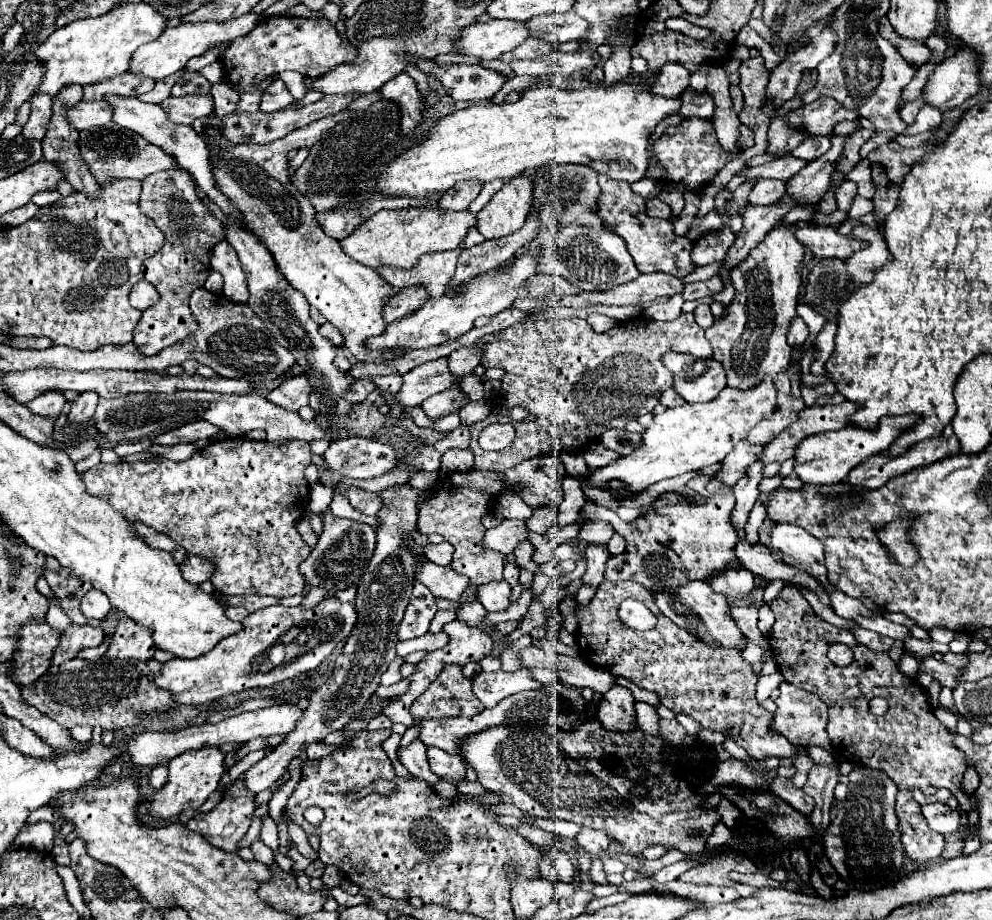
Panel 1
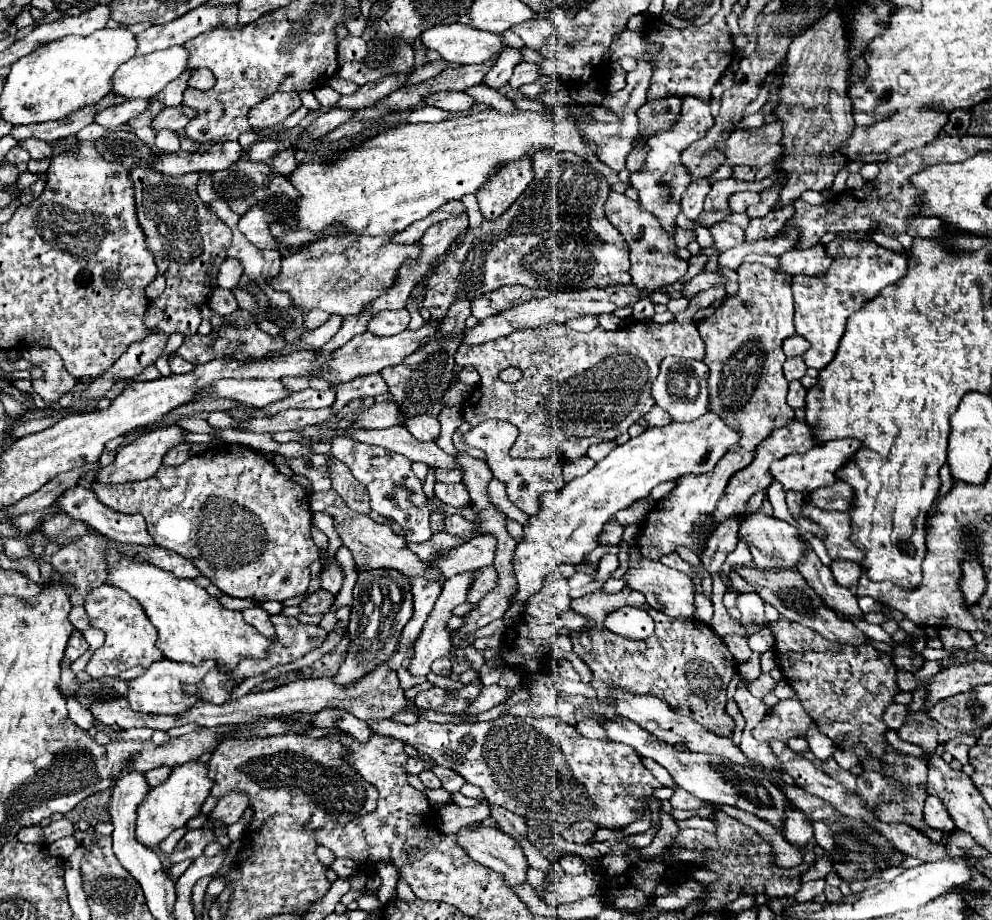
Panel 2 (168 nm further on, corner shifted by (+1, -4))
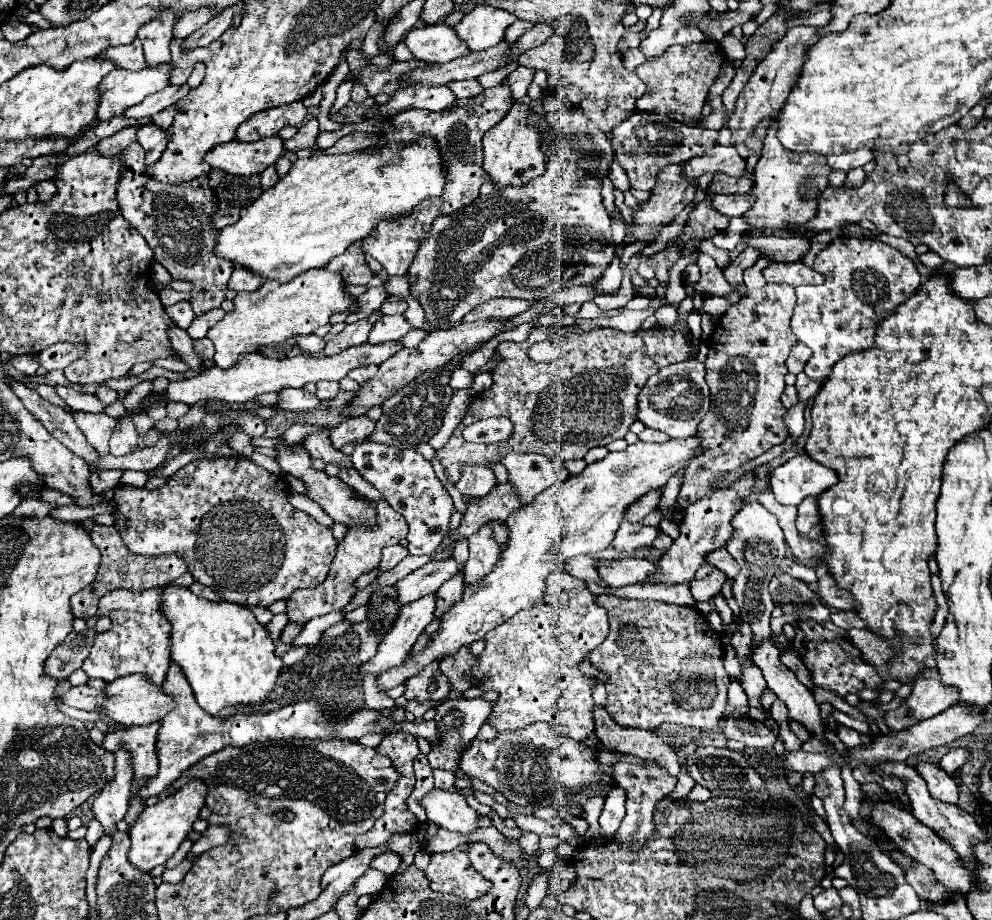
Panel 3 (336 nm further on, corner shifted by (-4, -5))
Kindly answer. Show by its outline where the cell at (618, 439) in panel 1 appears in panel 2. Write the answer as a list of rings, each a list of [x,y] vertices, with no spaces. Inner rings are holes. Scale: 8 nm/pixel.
[[[606,441],[606,443],[598,443],[598,445],[592,445],[590,449],[588,449],[588,457],[592,459],[592,461],[602,461],[612,449],[614,449],[616,445],[614,445],[614,441]]]

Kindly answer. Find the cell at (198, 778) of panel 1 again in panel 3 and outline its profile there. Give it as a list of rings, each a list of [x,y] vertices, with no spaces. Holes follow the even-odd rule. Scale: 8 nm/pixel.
[[[195,780],[195,784],[185,784],[183,788],[179,788],[179,792],[159,800],[153,806],[147,806],[147,810],[141,812],[139,820],[129,828],[131,864],[145,872],[151,872],[159,864],[165,864],[175,854],[179,844],[189,836],[193,822],[199,818],[199,812],[205,806],[203,796],[207,796],[207,788],[203,788],[203,784]]]

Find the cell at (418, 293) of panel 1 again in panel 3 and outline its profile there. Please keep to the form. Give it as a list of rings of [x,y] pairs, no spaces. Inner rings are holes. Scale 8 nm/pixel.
[[[383,316],[369,334],[371,344],[381,344],[381,342],[397,342],[401,340],[407,332],[411,330],[411,324],[407,322],[405,316]]]

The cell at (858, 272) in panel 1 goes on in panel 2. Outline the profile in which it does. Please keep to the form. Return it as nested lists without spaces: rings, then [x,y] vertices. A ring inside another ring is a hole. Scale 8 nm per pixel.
[[[834,239],[832,243],[826,245],[826,251],[828,255],[832,255],[834,261],[824,277],[820,279],[810,279],[804,275],[792,277],[792,295],[796,305],[796,333],[810,343],[810,349],[802,355],[802,359],[806,367],[812,367],[816,371],[824,369],[834,359],[850,313],[858,311],[864,303],[872,301],[884,287],[898,283],[908,269],[908,259],[902,253],[884,249],[876,243]]]

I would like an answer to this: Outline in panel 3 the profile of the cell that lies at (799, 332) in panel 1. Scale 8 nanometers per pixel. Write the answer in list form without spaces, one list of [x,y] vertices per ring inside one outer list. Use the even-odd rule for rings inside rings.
[[[795,344],[789,352],[789,358],[787,358],[789,372],[793,372],[793,374],[803,372],[803,366],[809,360],[809,356],[811,356],[811,350],[805,344]]]

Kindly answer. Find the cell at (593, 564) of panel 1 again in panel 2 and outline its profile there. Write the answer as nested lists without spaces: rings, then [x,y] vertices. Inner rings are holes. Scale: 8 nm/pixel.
[[[612,517],[604,523],[604,529],[602,529],[602,535],[600,535],[600,543],[618,543],[622,539],[622,533],[624,533],[624,527],[622,523]]]

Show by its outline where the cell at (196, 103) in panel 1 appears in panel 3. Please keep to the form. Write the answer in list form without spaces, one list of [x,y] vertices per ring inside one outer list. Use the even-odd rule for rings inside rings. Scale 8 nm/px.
[[[149,122],[149,124],[145,124],[145,126],[139,128],[139,132],[137,132],[137,142],[139,142],[139,144],[143,146],[143,150],[147,152],[145,160],[147,160],[147,164],[151,166],[153,162],[159,160],[161,152],[163,152],[165,146],[167,146],[167,130],[161,130],[157,124]]]

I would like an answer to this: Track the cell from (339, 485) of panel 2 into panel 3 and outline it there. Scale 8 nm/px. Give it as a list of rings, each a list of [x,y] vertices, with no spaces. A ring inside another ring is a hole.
[[[327,432],[311,434],[311,436],[303,442],[303,446],[305,446],[305,450],[307,450],[313,458],[325,460],[325,464],[337,464],[339,470],[349,470],[349,468],[353,468],[351,458],[349,458],[347,454],[343,454],[341,450],[335,450],[335,448],[333,448],[333,444],[331,444]]]

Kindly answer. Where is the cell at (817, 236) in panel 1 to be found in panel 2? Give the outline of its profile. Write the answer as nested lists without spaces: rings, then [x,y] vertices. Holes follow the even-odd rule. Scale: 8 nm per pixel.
[[[818,243],[806,251],[788,251],[780,257],[780,267],[776,271],[788,275],[808,275],[816,277],[826,273],[830,267],[830,257],[826,249]]]

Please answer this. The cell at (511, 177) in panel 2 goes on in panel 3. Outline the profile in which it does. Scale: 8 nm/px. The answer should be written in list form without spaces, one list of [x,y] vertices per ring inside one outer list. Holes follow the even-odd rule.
[[[513,102],[509,114],[495,124],[485,136],[483,136],[483,170],[487,172],[491,184],[497,188],[505,186],[521,186],[527,184],[527,180],[533,180],[545,172],[545,154],[541,152],[541,136],[535,132],[535,128],[527,126],[527,112],[531,108],[519,102]]]

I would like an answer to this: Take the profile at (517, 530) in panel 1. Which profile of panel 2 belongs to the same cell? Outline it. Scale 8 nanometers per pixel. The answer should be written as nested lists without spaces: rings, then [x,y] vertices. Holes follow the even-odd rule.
[[[482,535],[482,537],[470,539],[468,543],[456,547],[456,549],[450,549],[444,557],[430,561],[428,565],[434,567],[436,571],[440,571],[442,579],[446,581],[464,571],[474,571],[478,567],[492,565],[494,551],[496,551],[494,535]]]

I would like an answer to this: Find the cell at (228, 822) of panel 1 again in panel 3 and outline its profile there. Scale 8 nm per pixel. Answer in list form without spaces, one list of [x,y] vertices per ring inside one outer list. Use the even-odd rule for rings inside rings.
[[[185,858],[181,864],[177,864],[177,866],[173,866],[173,868],[167,868],[161,878],[163,878],[165,882],[173,882],[173,884],[175,884],[175,882],[179,882],[179,880],[191,870],[191,866],[193,866],[193,860],[191,860],[191,858]]]

